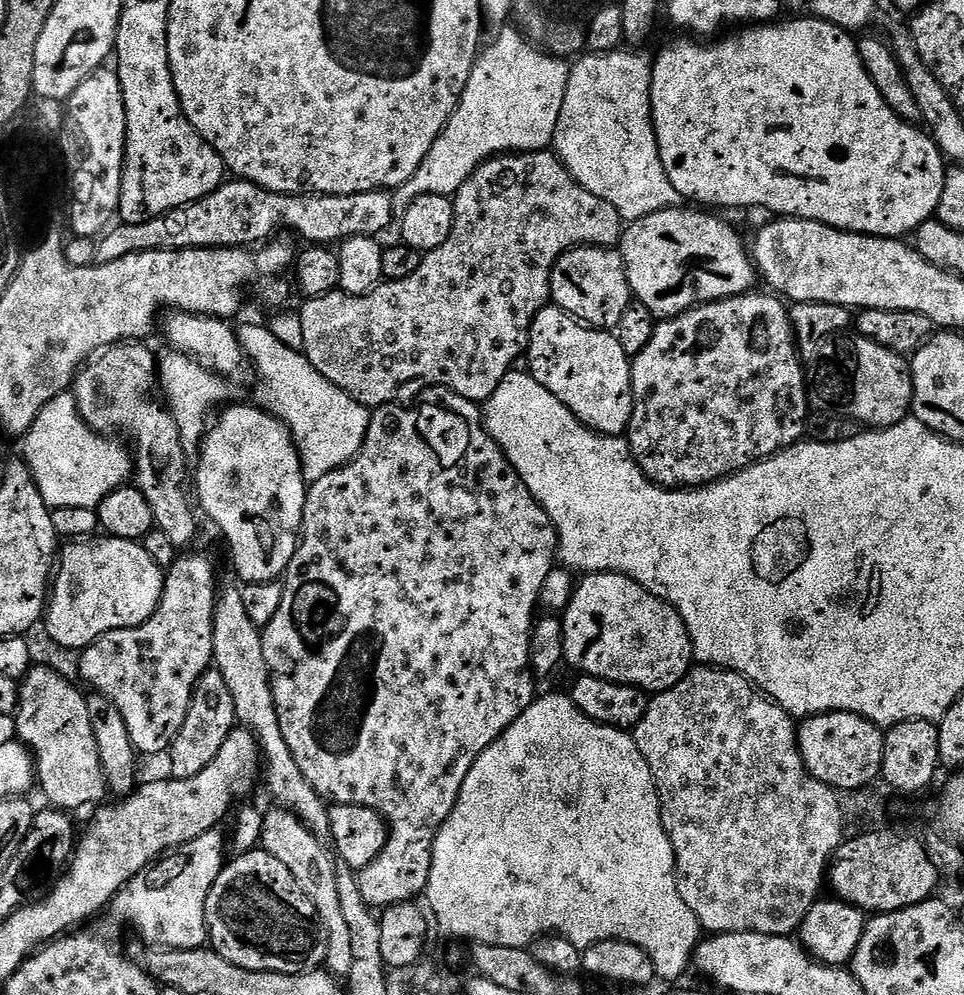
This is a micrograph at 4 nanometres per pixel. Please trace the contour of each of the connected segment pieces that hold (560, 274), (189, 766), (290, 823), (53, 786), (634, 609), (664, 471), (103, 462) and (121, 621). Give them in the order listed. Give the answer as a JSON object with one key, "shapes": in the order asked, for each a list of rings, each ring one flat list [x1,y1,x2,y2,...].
{"shapes":[[[615,247,569,248,558,258,552,268,551,303,573,316,589,328,615,330,626,314,626,306,633,303,634,297,628,279,622,254]],[[215,670,204,672,194,686,186,722,182,722,182,730,178,730,178,734,172,739,171,775,177,780,194,778,203,768,210,766,218,750,222,750,222,742,226,742,226,738,237,724,234,697,230,695,230,689,226,687,222,674]],[[272,806,272,809,264,812,260,844,263,851,274,854,274,858,278,858,278,862,282,862,282,866,286,866,290,874,294,874,298,886,302,886,302,890,310,898,323,932,322,960,323,963,328,963,325,964,327,971,337,978,347,977,352,965,350,930,347,929,342,915,342,902,338,902,336,878,338,866,325,841,317,838,293,812,289,812,286,808]],[[33,666,18,685,20,705,14,717,16,732,20,735,17,737,34,757,38,788,52,803,49,805,56,810,99,805,105,799,106,785,98,758,98,744,90,730,88,696,52,668]],[[594,572,572,589,570,602,564,608,562,621,564,628,565,665,577,668,577,673,594,678,609,680,615,684,629,684,649,694,665,692,688,675,694,664,690,634,674,606,662,598,650,594,638,582,617,572]],[[760,291,743,292,741,296,731,296,725,300,712,300,709,304,698,304,680,316,661,319,650,342,646,342,646,350,631,357,632,417,626,439,632,448,632,457,640,463,641,470,655,484,661,484,664,488,700,488,703,484,712,484,715,480,723,480,726,476,741,472,743,468,749,468,759,460,775,456,784,448,791,448,803,437,800,435,808,424,808,416,810,417,808,382,806,368,804,372,805,361,800,355,800,350,796,346,796,336,792,332,790,308,779,295]],[[75,395,55,396,40,411,32,429,23,437,22,456,49,508,86,506,99,509,106,494,129,483,134,472,133,453,111,439,116,438,95,432,81,418]],[[100,534,89,540,81,538,65,543,58,552,58,567,50,584,50,595,46,605,49,638,60,648,83,650,110,630,133,628,146,622,154,614,164,593,164,573,165,569,154,566,143,543,135,540]]]}

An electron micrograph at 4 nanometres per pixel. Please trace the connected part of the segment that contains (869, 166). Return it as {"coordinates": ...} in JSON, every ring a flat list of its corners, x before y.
{"coordinates":[[807,19,788,20,785,24,764,22,759,26,748,26,740,30,744,32,733,31,728,34,733,36,728,36,725,40,716,38,711,42,701,42,696,38,684,38,688,40,676,40,661,50,660,57,652,64,650,98,653,128,657,134,658,150,665,172,680,197,696,206,707,206,712,210,769,208,776,212,772,214,780,218,813,220,832,228,841,228,843,232,859,232,865,236,885,238,907,237,907,232,908,235,915,233,916,229,937,215,944,193,945,157,941,156,940,148,923,127,903,120,894,114,894,110,890,110,890,106,886,106,886,98,878,94,878,86,874,86,870,74,866,74,866,66,862,66,860,50,853,33,844,32,825,20]]}

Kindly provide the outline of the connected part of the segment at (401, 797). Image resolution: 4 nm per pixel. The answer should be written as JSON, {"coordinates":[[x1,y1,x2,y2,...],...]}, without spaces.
{"coordinates":[[426,388,420,393,418,402,409,404,404,402,399,404,384,404,380,408,375,409,370,415,370,426,366,432,364,444,360,448,360,453,346,466,342,466,338,470,326,474,326,478,318,478,318,482,310,485,308,497,306,498,306,506,304,507,304,520,300,523,298,540,299,543,296,546,296,553,288,567,286,579,283,581,284,593,282,594,282,606,278,609,278,614,274,614,274,622,270,622,262,630,266,666,272,678,274,706,278,714,278,722,282,726,282,738,286,738,286,746,290,746,290,754,294,754,294,762,298,762,298,770,302,770,306,782,310,782,310,786,314,786,316,793,319,796,323,796,325,801,331,802,332,804,357,804,358,806,366,806,367,808,374,809,384,819,385,824,388,825,388,831,394,844,397,844,400,848,404,848,404,884,367,884,367,882,364,882,360,885,362,898,365,904,373,910,383,910,395,904,406,904,413,898,416,898,419,892,421,895,427,889,428,879,430,878,430,866,432,865,432,847,436,841,436,835,440,833,441,826,446,822,446,818,452,813,454,806,458,802,458,794,462,790,462,782,466,782,466,774,470,774,470,770,478,757,532,705,533,700,538,695,538,689,532,685,534,673,528,655,530,654,530,640,534,617,537,615,540,602,542,582,546,582,546,578,558,564,556,528,550,522,546,510,534,498,534,494,530,494,526,482,522,482,518,470,514,470,514,466,510,466,506,454,500,449,498,442,494,442,494,438,489,434,487,428,485,428,481,405,475,400,462,398,459,394,450,391,448,388]]}

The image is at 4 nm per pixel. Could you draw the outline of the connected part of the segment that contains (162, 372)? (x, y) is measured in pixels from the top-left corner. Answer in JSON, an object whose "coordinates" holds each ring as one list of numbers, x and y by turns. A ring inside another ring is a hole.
{"coordinates":[[172,350,169,353,165,360,163,357,159,361,158,384,159,387,160,384,164,387,163,399,171,411,174,422,178,422,178,434,182,438,182,446,186,450,196,450,203,445,204,434,213,415,212,408,219,409,225,403,223,400,228,396,229,381,211,372,191,356,184,355,183,352]]}

